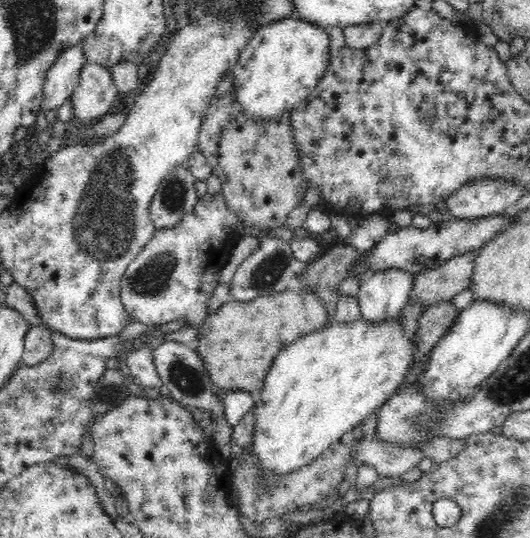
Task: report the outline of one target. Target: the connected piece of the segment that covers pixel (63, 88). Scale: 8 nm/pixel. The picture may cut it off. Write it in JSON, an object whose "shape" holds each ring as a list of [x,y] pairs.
{"shape":[[[82,45],[69,46],[48,69],[43,86],[42,110],[52,119],[62,104],[72,97],[80,71],[86,64]]]}

